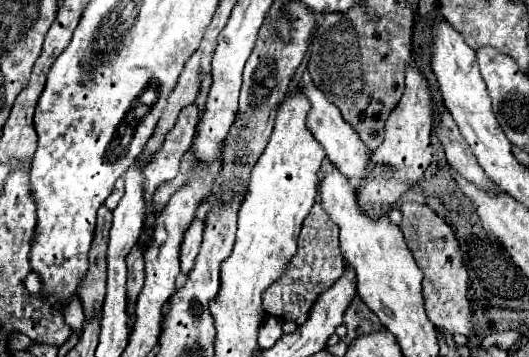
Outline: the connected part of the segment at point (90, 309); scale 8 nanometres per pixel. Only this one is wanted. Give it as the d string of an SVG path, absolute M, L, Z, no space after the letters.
M103 205L97 215L95 239L93 239L93 245L89 251L89 271L77 291L77 297L83 305L87 321L93 321L101 315L101 301L105 299L109 229L111 229L111 211Z

